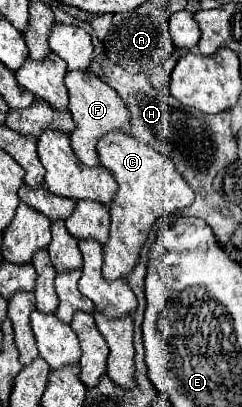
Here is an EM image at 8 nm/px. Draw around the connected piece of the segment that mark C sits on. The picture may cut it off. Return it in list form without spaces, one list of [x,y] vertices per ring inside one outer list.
[[[121,131],[105,133],[101,141],[97,141],[97,155],[99,163],[113,173],[119,185],[109,205],[111,215],[109,241],[103,243],[103,277],[119,279],[127,277],[127,273],[131,273],[131,269],[135,267],[141,245],[145,243],[151,225],[159,217],[167,217],[177,209],[191,205],[193,189],[181,177],[181,173],[177,173],[175,163],[169,157],[163,157],[151,145],[137,141],[127,133]]]

